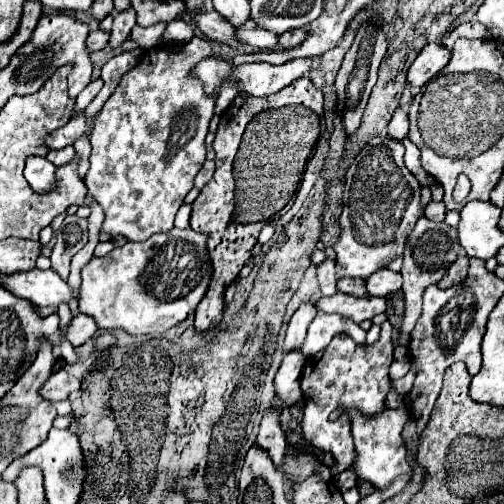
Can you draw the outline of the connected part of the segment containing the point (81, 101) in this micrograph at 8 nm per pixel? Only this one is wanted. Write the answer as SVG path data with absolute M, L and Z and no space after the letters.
M93 80L79 96L77 96L77 102L75 102L75 110L85 110L89 106L89 102L97 96L97 92L103 88L103 80Z

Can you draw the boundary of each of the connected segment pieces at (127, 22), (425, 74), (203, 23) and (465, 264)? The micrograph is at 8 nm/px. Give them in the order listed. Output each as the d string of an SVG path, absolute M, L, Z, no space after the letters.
M127 8L127 10L119 12L119 14L115 14L109 44L111 44L113 48L117 48L119 44L123 44L133 26L135 26L135 10L133 10L133 8Z
M427 44L419 56L415 58L415 62L411 64L409 68L409 74L407 74L407 82L411 86L425 86L431 78L435 78L449 62L449 56L451 56L451 50L447 50L445 46L441 44Z
M201 12L201 14L195 14L195 20L197 20L197 26L201 28L201 32L209 40L223 42L223 44L227 44L231 48L243 46L243 42L237 38L237 28L231 26L231 22L227 22L225 18L221 18L221 14Z
M461 254L461 256L453 262L453 266L447 270L447 274L443 276L443 280L441 280L437 286L439 286L439 288L451 288L451 286L463 282L463 278L467 276L467 268L469 268L469 258L467 258L465 254Z

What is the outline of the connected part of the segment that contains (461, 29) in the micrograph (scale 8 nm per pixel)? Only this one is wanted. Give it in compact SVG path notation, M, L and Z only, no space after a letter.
M465 22L465 24L457 26L457 28L451 32L451 38L459 38L459 36L463 36L463 38L487 38L489 32L487 32L485 26L479 24L479 22Z

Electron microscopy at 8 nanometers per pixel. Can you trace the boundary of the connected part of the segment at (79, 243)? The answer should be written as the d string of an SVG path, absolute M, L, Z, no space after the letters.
M77 214L67 216L63 220L63 226L57 230L57 242L53 246L53 254L51 254L51 268L63 278L67 280L69 276L69 262L73 258L75 252L79 252L89 240L89 232L87 232L87 218L79 218Z

